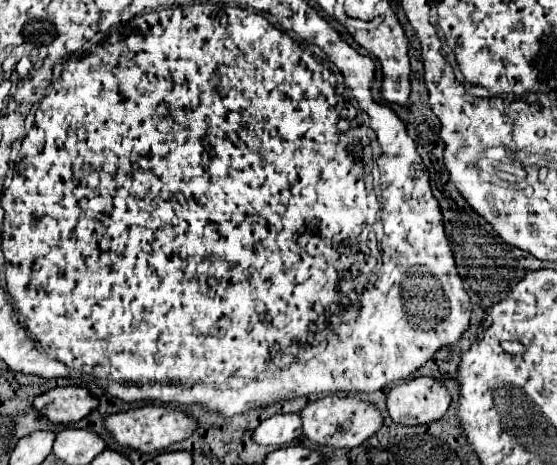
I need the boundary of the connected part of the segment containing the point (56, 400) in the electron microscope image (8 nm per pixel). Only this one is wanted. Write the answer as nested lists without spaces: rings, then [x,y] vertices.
[[[57,387],[33,401],[33,409],[51,423],[75,423],[97,407],[97,399],[83,387]]]

